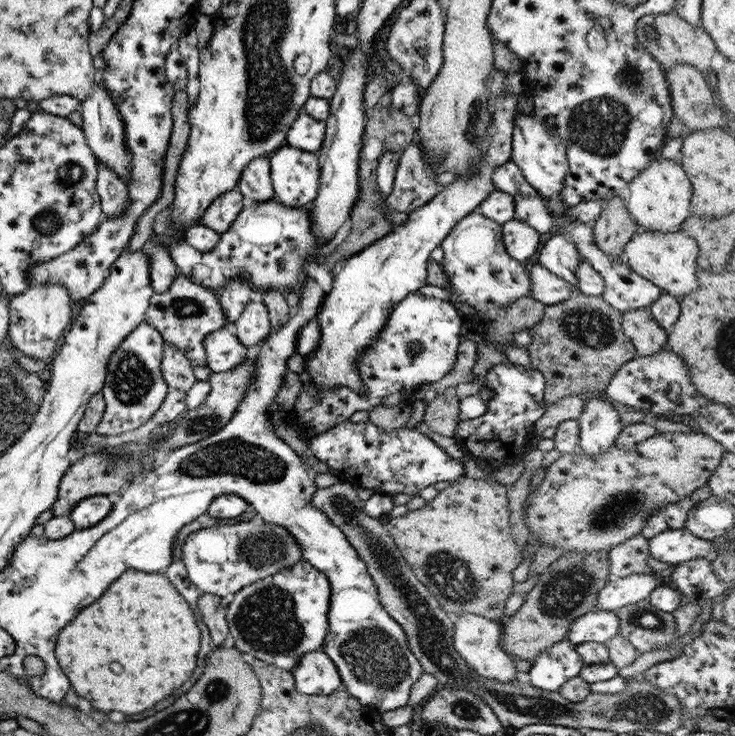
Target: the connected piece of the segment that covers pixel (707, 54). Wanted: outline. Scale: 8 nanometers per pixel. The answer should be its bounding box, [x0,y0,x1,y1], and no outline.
[635,12,717,73]

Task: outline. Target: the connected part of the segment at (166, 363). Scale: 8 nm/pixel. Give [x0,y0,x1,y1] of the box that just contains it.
[161,342,197,393]

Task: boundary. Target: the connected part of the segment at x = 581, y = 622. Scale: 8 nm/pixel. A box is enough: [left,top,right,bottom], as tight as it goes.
[566,609,620,646]

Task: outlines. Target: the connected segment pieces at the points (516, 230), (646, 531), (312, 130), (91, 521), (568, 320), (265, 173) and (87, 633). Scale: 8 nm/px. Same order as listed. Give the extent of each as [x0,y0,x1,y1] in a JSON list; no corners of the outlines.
[[501,218,542,264],[640,494,696,539],[285,111,326,153],[70,495,114,529],[527,292,636,407],[236,156,274,203],[54,569,200,718]]

